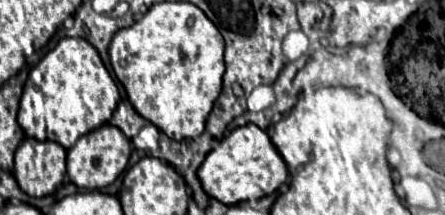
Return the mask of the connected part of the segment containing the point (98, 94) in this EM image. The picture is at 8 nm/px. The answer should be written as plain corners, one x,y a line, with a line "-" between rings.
63,38
55,50
35,65
25,84
20,103
17,122
27,137
39,141
53,141
63,148
71,148
83,134
89,134
103,124
107,124
119,104
119,90
107,68
103,66
97,50
83,38

